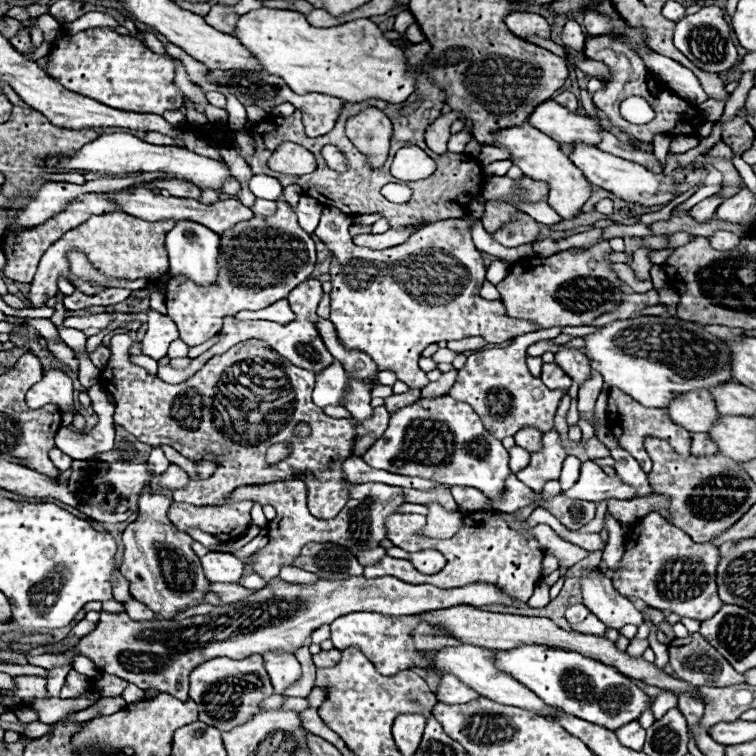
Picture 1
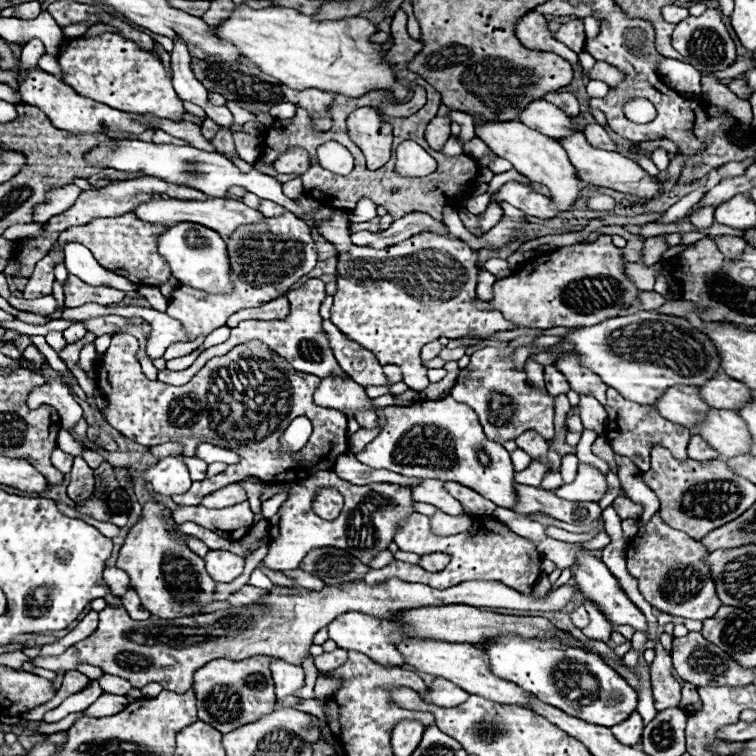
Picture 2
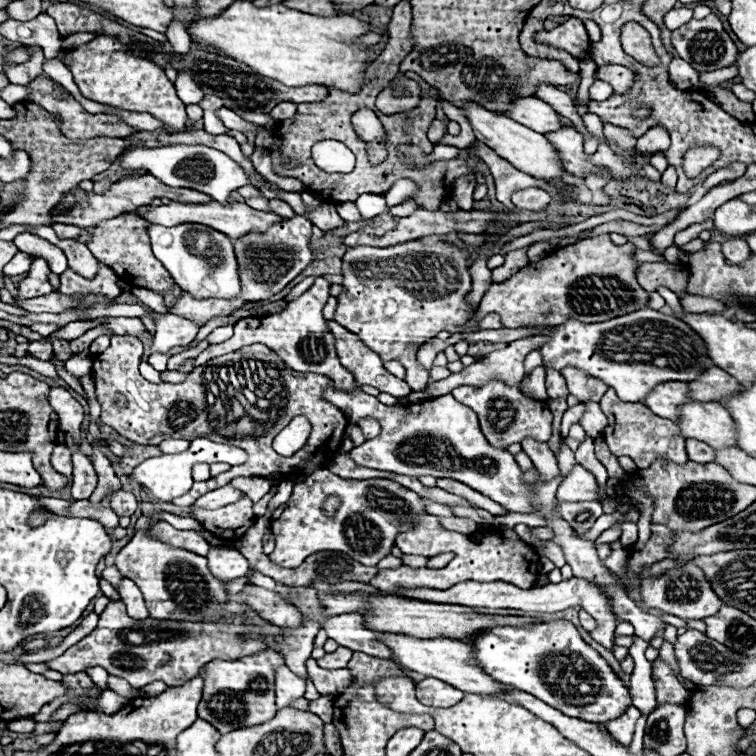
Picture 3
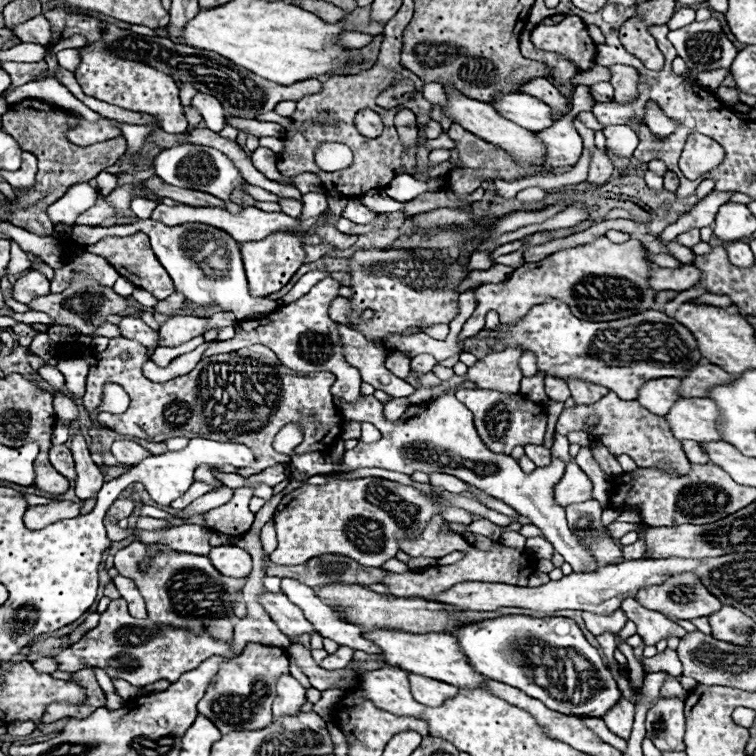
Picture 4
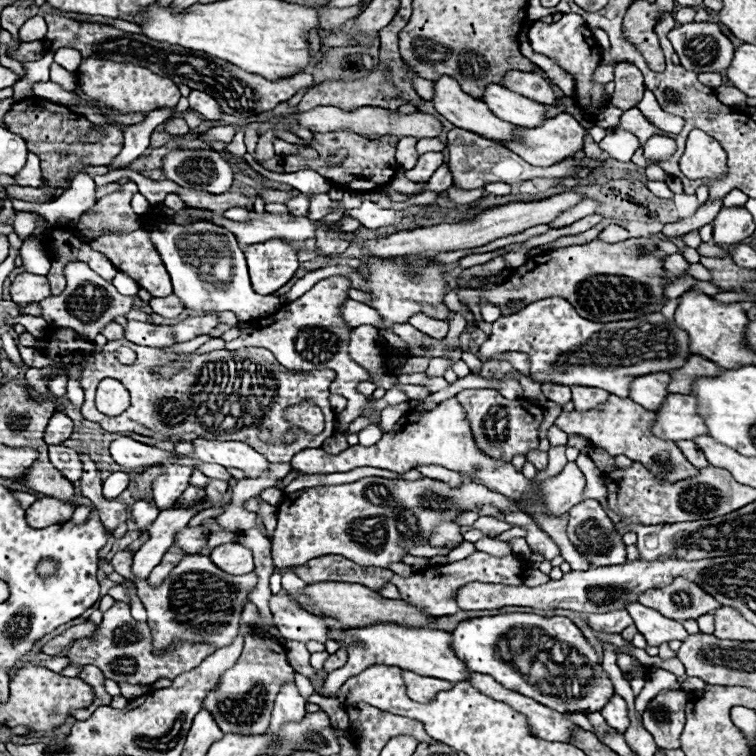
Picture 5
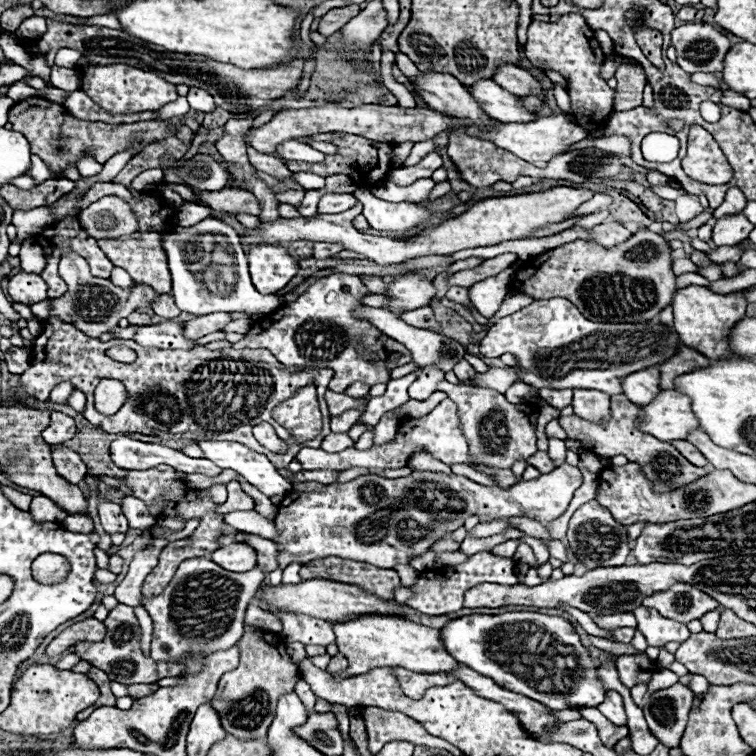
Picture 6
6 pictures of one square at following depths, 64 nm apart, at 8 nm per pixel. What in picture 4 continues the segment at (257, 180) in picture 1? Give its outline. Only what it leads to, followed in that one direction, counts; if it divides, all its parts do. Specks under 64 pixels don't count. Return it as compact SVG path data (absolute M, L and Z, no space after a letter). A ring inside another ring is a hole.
M182 144L182 146L166 148L154 158L152 166L166 184L172 184L178 188L194 188L200 192L210 192L212 196L218 196L226 202L230 200L230 192L238 184L244 182L240 172L234 168L234 164L222 152L208 148L208 146L198 146L198 144Z

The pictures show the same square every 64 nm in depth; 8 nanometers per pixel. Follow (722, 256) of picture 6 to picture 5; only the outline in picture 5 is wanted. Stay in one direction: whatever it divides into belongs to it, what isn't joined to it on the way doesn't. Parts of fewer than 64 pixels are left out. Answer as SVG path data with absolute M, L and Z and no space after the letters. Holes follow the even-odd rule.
M702 244L698 248L698 252L702 256L708 256L708 258L714 258L714 256L732 256L728 248L722 248L722 246L710 246L710 244Z

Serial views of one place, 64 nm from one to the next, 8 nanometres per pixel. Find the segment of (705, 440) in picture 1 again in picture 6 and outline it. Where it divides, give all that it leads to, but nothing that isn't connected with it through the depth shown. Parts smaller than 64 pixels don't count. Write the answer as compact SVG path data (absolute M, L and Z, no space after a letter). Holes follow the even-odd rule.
M672 440L672 446L674 448L678 448L678 452L684 456L684 458L688 458L694 466L698 466L698 468L702 468L702 466L706 466L708 462L706 462L706 458L692 446L692 444L686 444L686 440Z

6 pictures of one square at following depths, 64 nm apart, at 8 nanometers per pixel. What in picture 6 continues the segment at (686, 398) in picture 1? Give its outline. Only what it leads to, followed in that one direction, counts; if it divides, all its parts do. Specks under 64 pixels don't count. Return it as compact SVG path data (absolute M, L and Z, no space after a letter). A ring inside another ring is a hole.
M644 368L638 372L632 372L622 378L624 394L638 406L648 404L654 398L654 392L658 392L658 380L660 372L656 368Z

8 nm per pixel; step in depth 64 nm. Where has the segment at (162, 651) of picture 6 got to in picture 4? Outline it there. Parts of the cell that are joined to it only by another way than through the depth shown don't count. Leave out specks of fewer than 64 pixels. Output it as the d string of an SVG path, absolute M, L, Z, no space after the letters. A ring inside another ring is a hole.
M136 540L130 546L122 548L114 556L114 568L118 574L134 580L140 594L146 600L148 618L156 624L170 624L172 628L194 628L194 634L208 632L214 640L228 642L234 634L234 618L232 610L238 602L242 588L246 584L246 578L228 578L222 576L218 570L212 568L208 556L196 556L196 554L184 554L184 552L172 552L162 550L154 560L150 560L148 572L138 570L138 562L146 556L148 544Z

